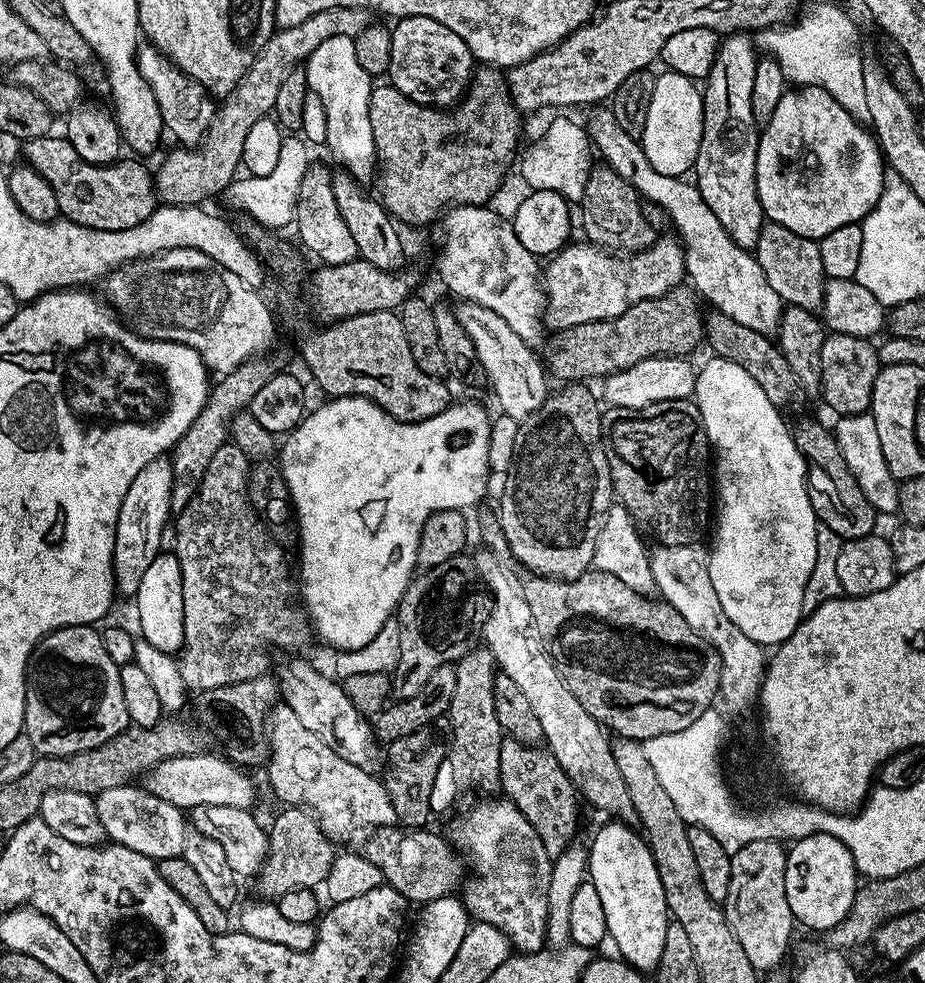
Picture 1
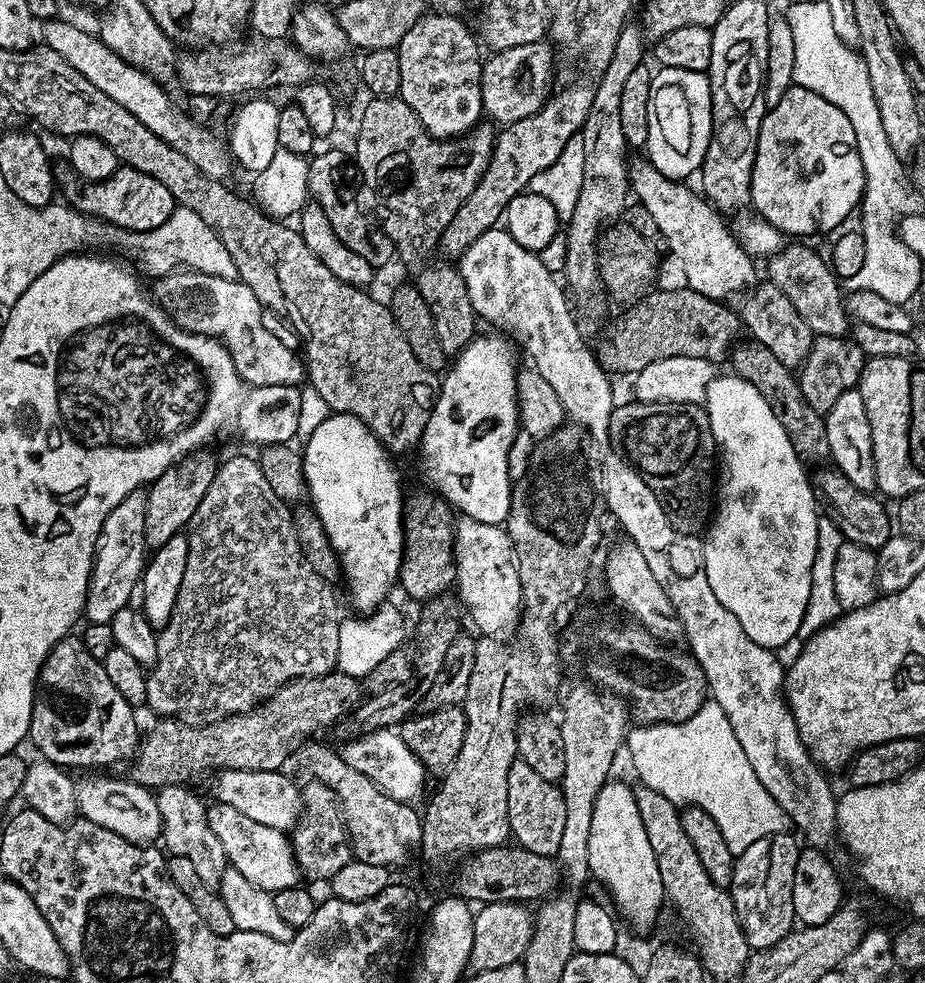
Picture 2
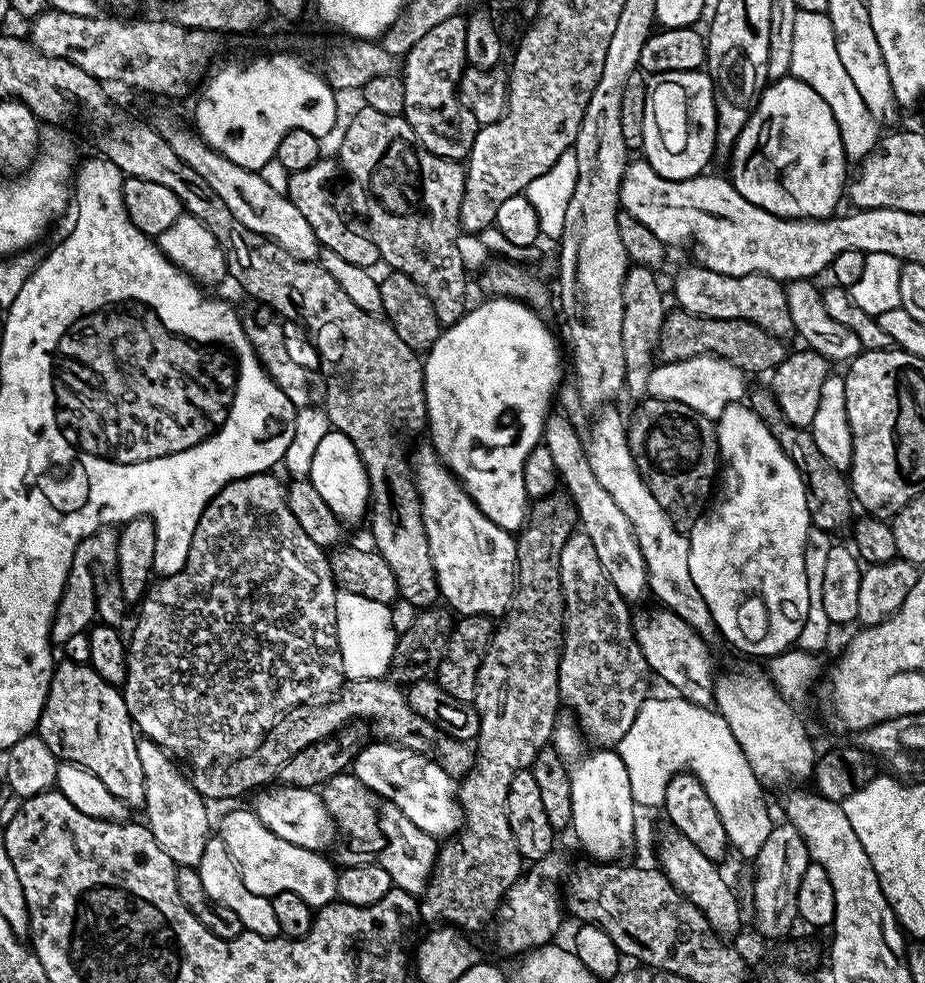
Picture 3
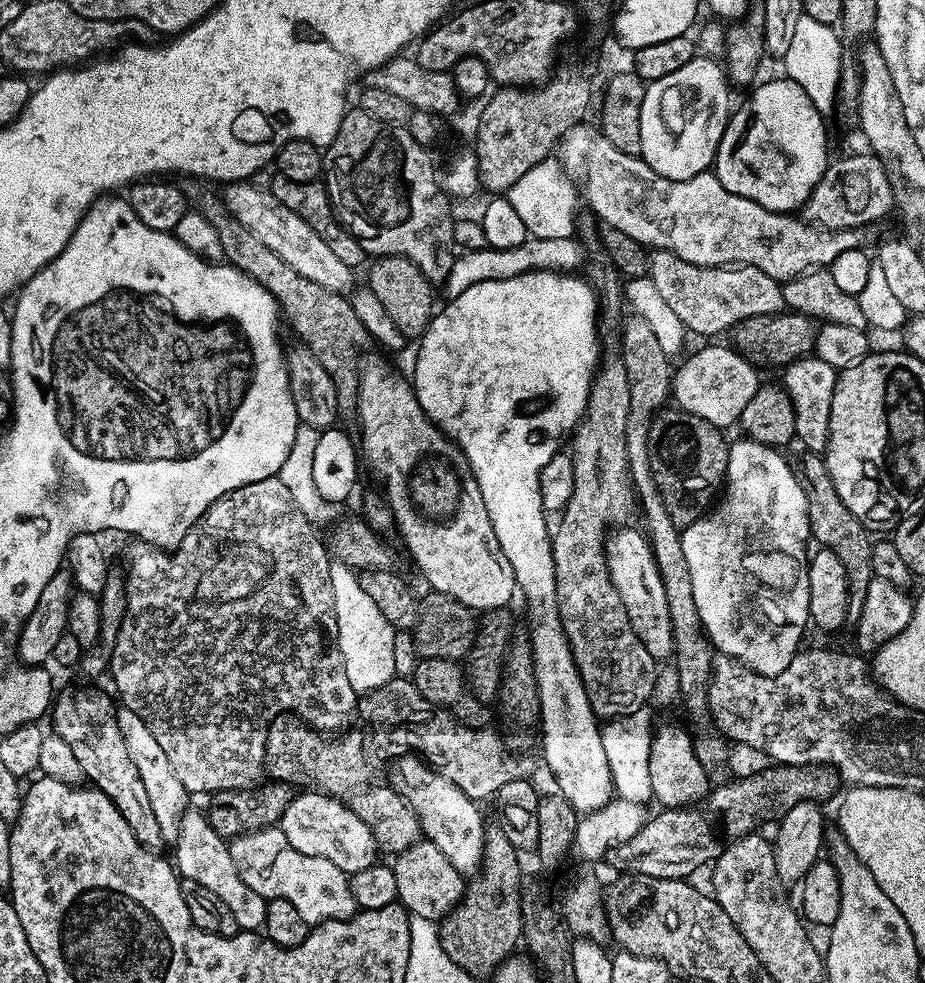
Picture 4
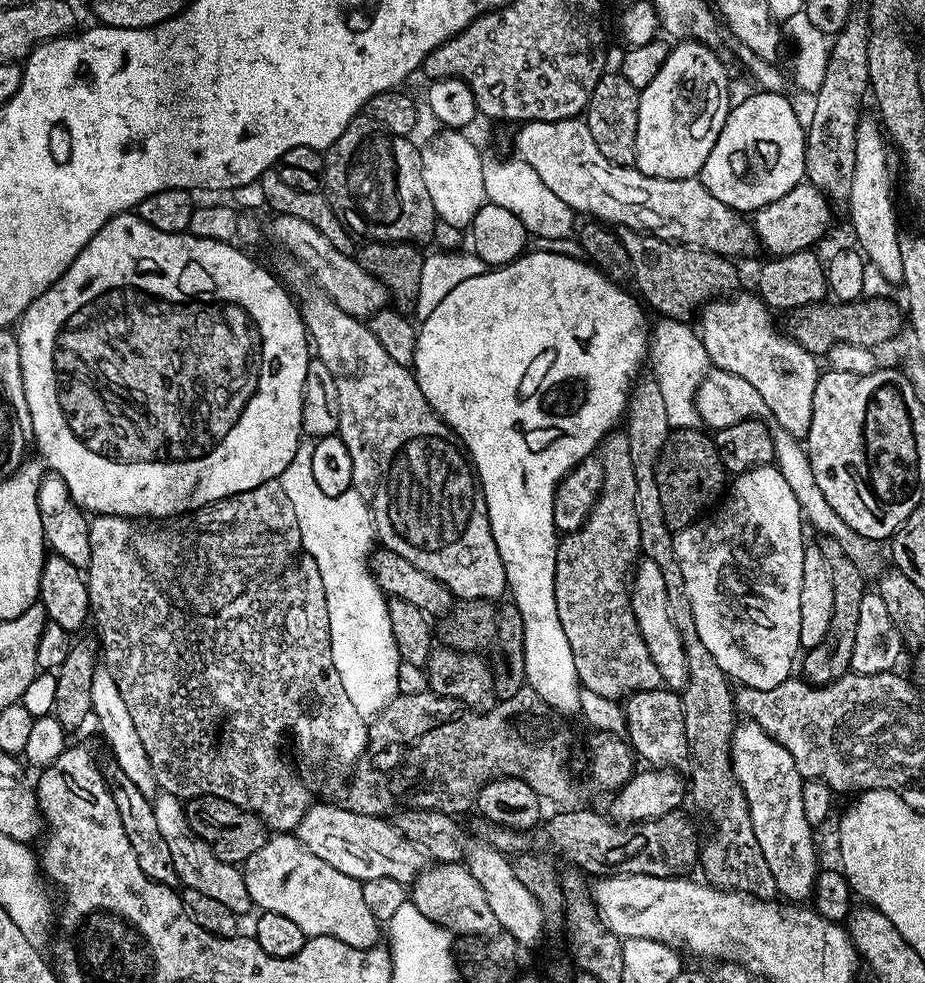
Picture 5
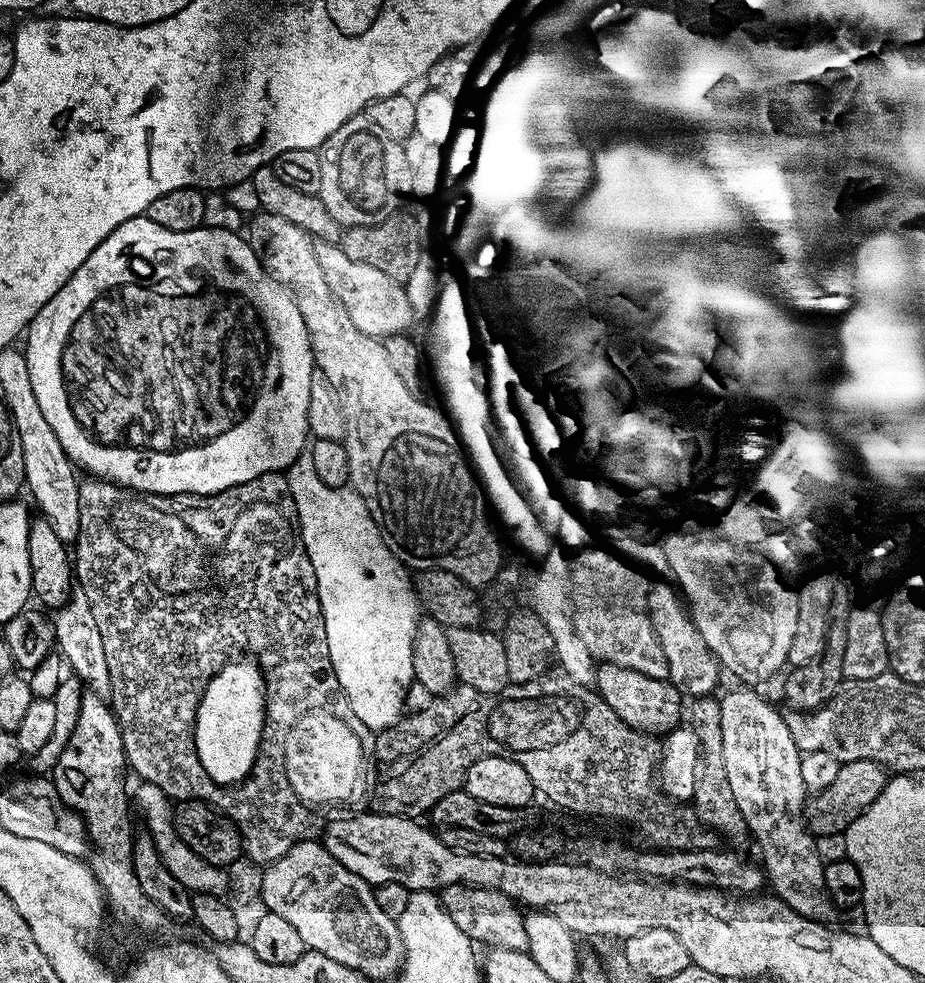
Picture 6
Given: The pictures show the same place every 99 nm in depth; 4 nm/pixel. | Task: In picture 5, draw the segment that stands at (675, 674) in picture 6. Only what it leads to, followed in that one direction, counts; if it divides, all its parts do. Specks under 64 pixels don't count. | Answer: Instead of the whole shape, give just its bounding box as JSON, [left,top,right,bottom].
[630,558,688,690]

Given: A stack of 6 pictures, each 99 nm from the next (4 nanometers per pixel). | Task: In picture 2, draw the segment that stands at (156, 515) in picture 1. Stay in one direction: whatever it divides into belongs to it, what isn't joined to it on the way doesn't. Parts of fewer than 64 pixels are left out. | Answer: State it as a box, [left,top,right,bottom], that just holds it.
[82,490,146,624]

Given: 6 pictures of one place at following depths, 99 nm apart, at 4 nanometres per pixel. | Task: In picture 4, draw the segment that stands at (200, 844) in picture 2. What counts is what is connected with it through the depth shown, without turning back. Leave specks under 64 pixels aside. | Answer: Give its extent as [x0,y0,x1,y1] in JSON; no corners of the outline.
[116,707,190,844]

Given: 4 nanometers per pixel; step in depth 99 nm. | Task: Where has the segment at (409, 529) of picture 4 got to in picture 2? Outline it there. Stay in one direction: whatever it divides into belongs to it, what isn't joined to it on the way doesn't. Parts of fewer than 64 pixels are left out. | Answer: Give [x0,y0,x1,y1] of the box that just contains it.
[454,518,522,638]

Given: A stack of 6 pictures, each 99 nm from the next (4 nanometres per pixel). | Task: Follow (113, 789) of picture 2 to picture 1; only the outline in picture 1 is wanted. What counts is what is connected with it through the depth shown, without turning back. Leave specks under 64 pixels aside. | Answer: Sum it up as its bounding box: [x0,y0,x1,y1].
[94,784,189,862]

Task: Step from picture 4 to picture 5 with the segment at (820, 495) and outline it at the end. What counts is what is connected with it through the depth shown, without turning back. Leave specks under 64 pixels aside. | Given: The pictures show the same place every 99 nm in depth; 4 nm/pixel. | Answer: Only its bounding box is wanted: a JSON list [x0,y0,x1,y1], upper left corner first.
[803,535,866,686]

